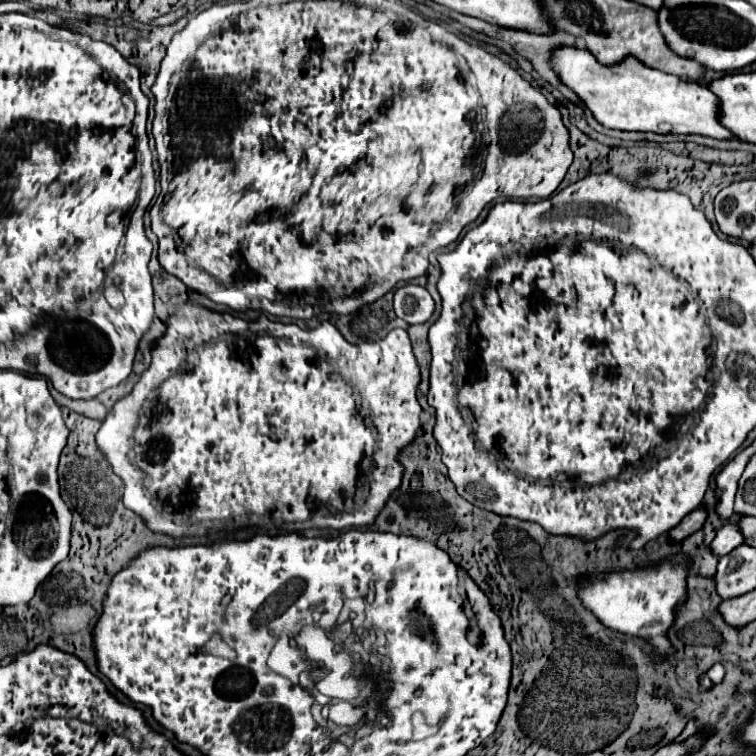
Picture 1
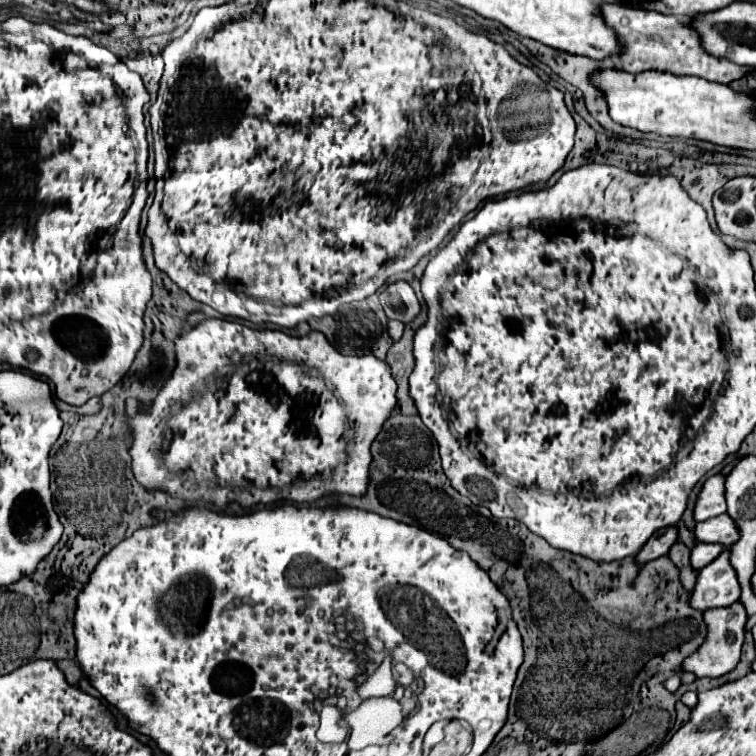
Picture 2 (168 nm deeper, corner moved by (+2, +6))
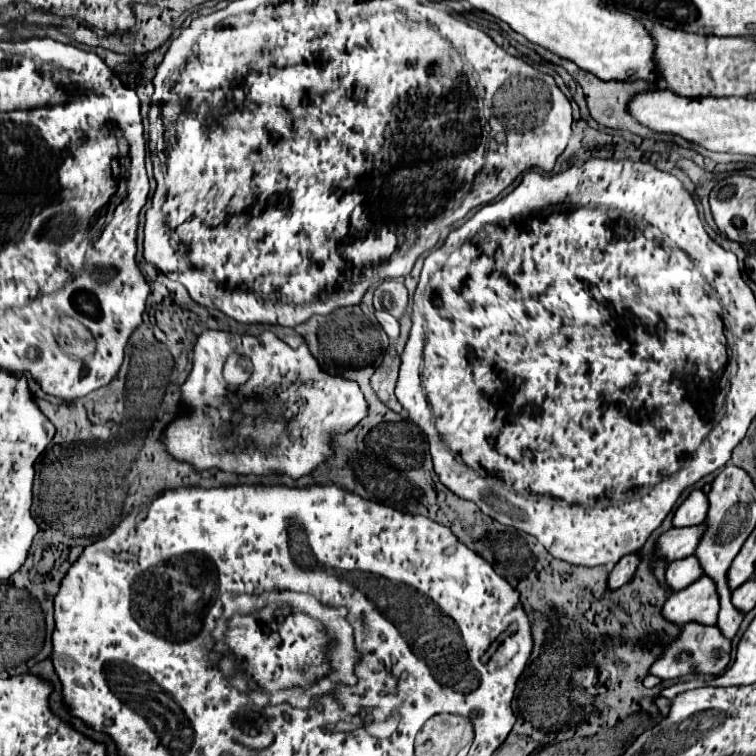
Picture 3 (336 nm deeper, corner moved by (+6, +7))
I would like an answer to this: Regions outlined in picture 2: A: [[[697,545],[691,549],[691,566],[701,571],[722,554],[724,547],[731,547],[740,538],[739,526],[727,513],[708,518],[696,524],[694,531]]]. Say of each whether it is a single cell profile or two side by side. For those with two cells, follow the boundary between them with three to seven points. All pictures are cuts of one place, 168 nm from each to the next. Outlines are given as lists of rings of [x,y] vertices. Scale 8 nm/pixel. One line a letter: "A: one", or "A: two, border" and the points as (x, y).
A: two, border (697, 543), (699, 541), (712, 541), (724, 546)

